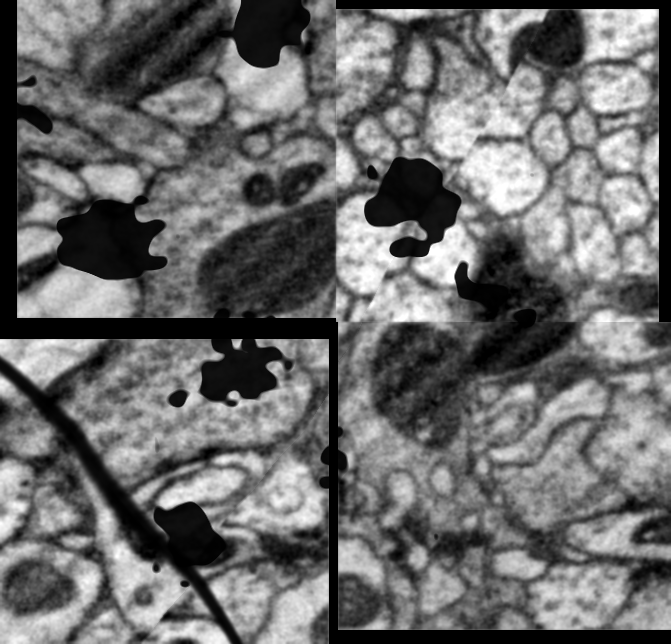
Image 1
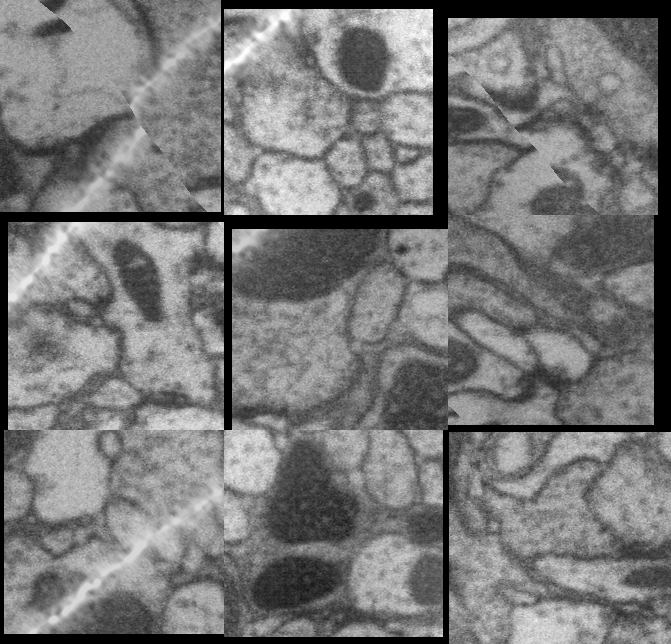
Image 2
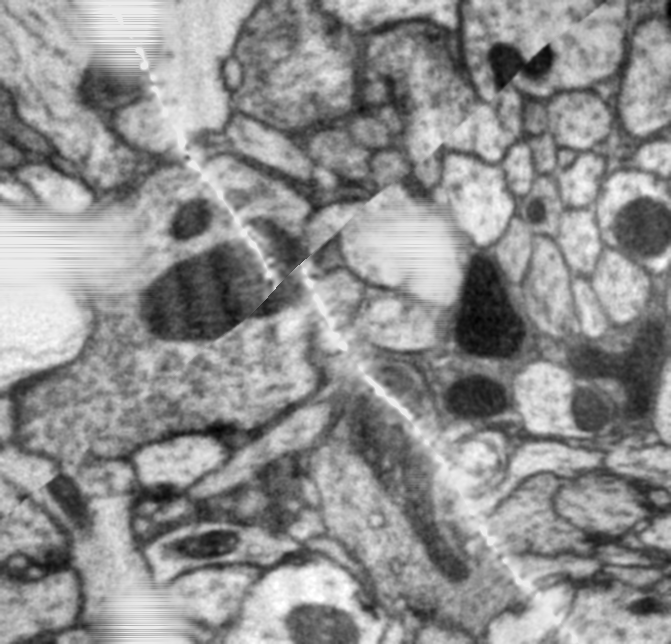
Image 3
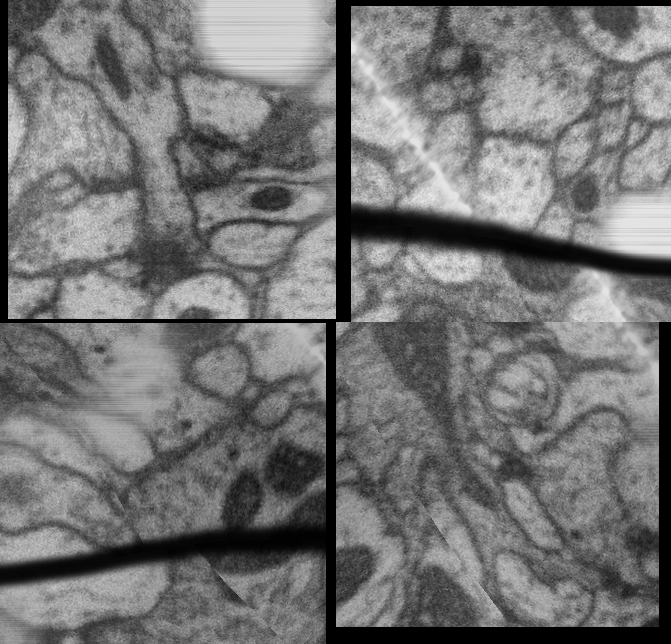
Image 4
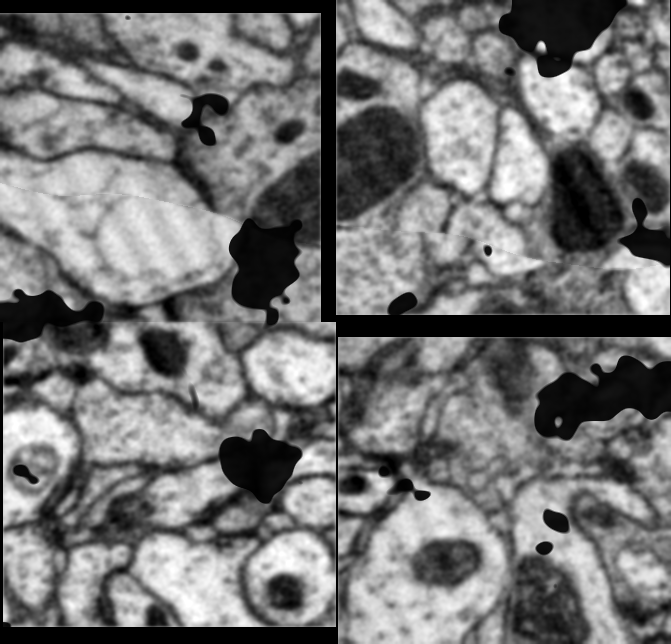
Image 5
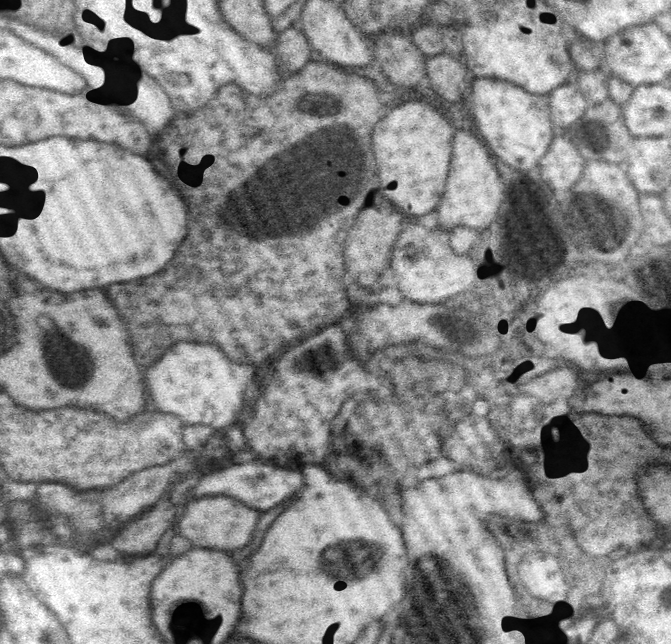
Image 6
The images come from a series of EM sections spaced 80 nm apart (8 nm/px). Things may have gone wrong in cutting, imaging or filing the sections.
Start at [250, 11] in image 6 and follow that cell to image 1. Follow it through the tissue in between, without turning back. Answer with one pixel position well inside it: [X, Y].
[198, 102]

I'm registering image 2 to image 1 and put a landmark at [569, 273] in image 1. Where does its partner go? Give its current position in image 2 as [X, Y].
[365, 497]

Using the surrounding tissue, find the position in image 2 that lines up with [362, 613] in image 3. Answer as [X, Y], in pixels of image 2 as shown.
[593, 167]

